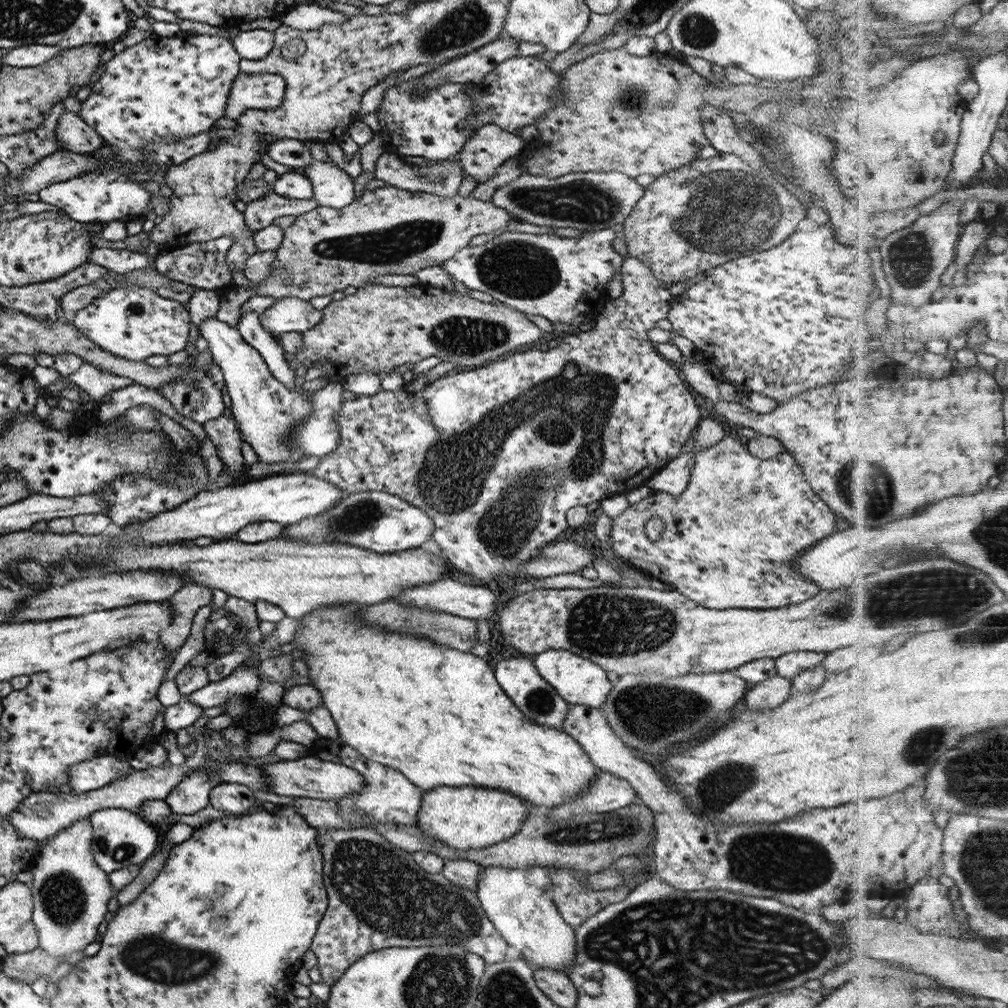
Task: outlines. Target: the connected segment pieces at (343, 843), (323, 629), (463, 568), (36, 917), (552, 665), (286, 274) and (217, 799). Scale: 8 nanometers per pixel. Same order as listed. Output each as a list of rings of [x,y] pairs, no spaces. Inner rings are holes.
[[[327,829],[319,830],[316,838],[317,846],[322,854],[322,881],[327,890],[327,908],[315,929],[309,950],[313,952],[316,968],[320,972],[321,981],[331,986],[358,958],[364,954],[389,947],[415,948],[418,946],[443,946],[446,944],[461,945],[465,951],[479,955],[485,964],[503,961],[510,955],[508,944],[501,938],[495,927],[489,922],[475,891],[451,884],[441,873],[429,874],[413,860],[412,853],[393,846],[388,840],[379,836],[373,829]]]
[[[333,606],[325,609],[311,611],[299,619],[299,628],[295,640],[296,648],[305,652],[305,659],[299,663],[300,672],[311,680],[311,686],[319,692],[322,705],[330,712],[338,730],[338,741],[350,746],[361,756],[378,762],[383,766],[389,766],[398,770],[403,776],[421,791],[433,790],[438,786],[485,786],[485,788],[497,788],[509,794],[515,794],[517,798],[525,800],[529,806],[535,808],[555,808],[563,804],[569,798],[580,796],[585,786],[589,786],[597,775],[597,768],[591,762],[588,754],[562,729],[543,726],[525,718],[514,702],[501,691],[494,680],[494,672],[485,663],[485,660],[469,653],[461,654],[458,650],[447,650],[438,644],[431,644],[429,640],[415,640],[413,636],[401,636],[401,634],[385,634],[377,628],[363,626],[353,620],[353,614],[359,610],[359,606]]]
[[[623,255],[620,276],[621,294],[615,300],[605,301],[598,309],[593,324],[560,335],[556,346],[546,352],[534,348],[518,350],[474,369],[444,374],[416,393],[408,393],[404,389],[395,392],[379,389],[371,396],[355,395],[353,399],[343,399],[338,417],[334,420],[338,426],[339,442],[308,473],[338,486],[345,494],[375,490],[398,496],[411,506],[416,506],[433,521],[434,529],[430,538],[447,558],[449,565],[467,575],[475,584],[495,581],[500,574],[516,575],[518,568],[523,567],[535,552],[568,533],[565,513],[569,507],[586,506],[613,495],[625,495],[633,487],[645,484],[653,474],[680,454],[679,449],[700,421],[698,406],[672,363],[654,350],[645,335],[647,330],[655,327],[657,320],[667,318],[668,306],[674,297],[667,288],[659,287],[659,281],[650,270],[635,258]]]
[[[86,816],[44,840],[30,870],[32,879],[28,888],[32,896],[31,920],[36,930],[37,947],[54,958],[68,957],[94,941],[97,926],[107,914],[107,901],[113,896],[108,874],[93,860],[91,839],[91,825]]]
[[[549,649],[534,654],[533,666],[537,669],[539,676],[549,684],[566,703],[569,705],[587,705],[599,710],[607,693],[610,692],[611,684],[605,671],[590,660],[581,658],[568,650]]]
[[[387,185],[387,187],[378,187],[373,190],[362,190],[359,198],[353,200],[351,204],[347,204],[344,208],[330,208],[321,207],[313,208],[310,212],[299,215],[295,221],[291,223],[286,229],[283,229],[283,236],[280,245],[276,249],[276,262],[272,271],[267,275],[267,278],[263,281],[263,284],[257,284],[253,286],[256,294],[259,296],[270,296],[271,298],[283,298],[287,296],[293,296],[299,300],[308,301],[315,296],[329,296],[332,292],[356,290],[368,284],[369,280],[377,278],[377,276],[383,276],[383,274],[410,274],[412,275],[421,268],[427,268],[427,266],[435,266],[451,258],[460,248],[467,246],[468,241],[472,236],[477,234],[501,234],[506,230],[508,220],[511,219],[509,214],[505,210],[495,208],[489,201],[481,202],[474,199],[471,196],[463,197],[462,195],[455,194],[451,198],[438,197],[434,194],[427,194],[424,192],[409,192],[408,190],[401,190],[394,186]]]
[[[219,783],[208,794],[208,804],[227,814],[241,814],[254,805],[253,791],[235,783]]]

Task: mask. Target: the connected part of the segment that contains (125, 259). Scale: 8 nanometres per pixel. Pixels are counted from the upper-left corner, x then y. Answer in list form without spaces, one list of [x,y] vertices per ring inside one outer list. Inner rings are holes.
[[[97,247],[91,249],[89,262],[104,266],[118,275],[147,266],[153,267],[154,264],[154,260],[151,257],[146,257],[143,251]]]

